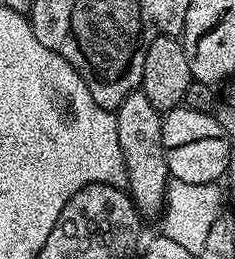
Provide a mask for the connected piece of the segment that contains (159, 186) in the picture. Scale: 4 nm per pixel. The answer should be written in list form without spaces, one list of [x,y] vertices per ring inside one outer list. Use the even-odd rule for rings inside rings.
[[[141,91],[130,93],[114,110],[115,134],[121,147],[121,155],[127,168],[126,190],[131,194],[131,201],[144,218],[158,218],[167,203],[167,186],[172,180],[171,172],[165,159],[165,147],[161,139],[163,118],[161,111],[149,103]]]

